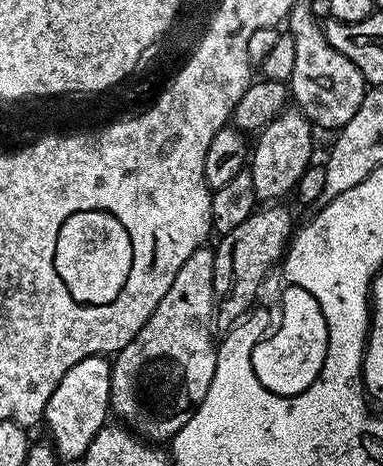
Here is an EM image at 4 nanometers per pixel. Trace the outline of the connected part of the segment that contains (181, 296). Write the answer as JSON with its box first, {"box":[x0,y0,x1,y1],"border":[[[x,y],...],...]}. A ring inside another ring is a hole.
{"box":[109,247,217,443],"border":[[[202,247],[193,252],[191,259],[187,259],[183,267],[179,267],[175,283],[167,287],[167,295],[159,299],[159,307],[155,307],[151,319],[143,323],[139,335],[135,335],[135,339],[131,339],[131,343],[127,343],[127,347],[120,349],[112,358],[109,407],[112,416],[124,422],[138,437],[150,443],[168,442],[184,427],[187,419],[195,415],[199,403],[203,403],[211,387],[211,379],[215,379],[217,366],[215,337],[213,341],[216,304],[213,249]]]}

